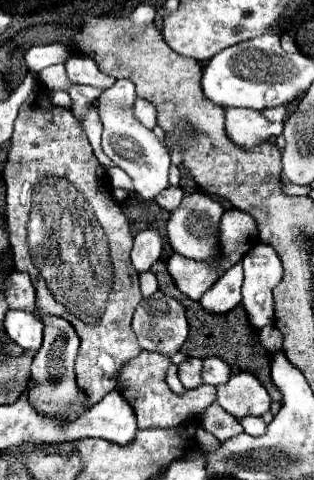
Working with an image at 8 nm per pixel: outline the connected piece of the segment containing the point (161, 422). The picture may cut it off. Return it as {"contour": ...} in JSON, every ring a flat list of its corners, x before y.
{"contour":[[142,351,138,357,130,359,120,369,116,389,136,409,140,429,158,429,158,427,160,429,170,429,170,427,176,427,180,423,192,421,208,405,212,405,214,399,216,399,216,389,214,387,210,387,210,397,180,397,180,395,172,393,170,387,166,385,168,365,170,365,168,357,164,357,160,353,152,353,152,351]]}

